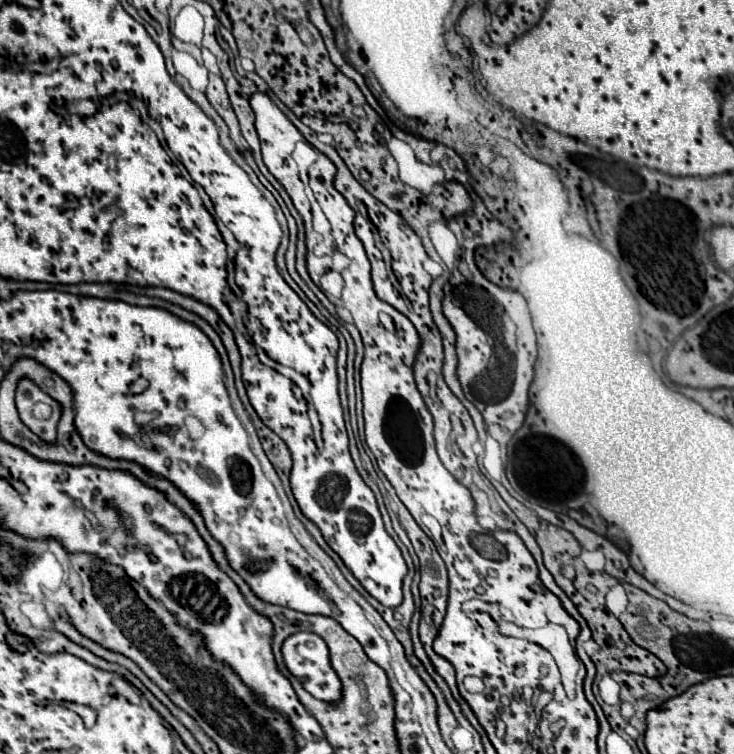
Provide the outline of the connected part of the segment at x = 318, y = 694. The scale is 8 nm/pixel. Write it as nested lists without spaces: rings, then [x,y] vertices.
[[[295,632],[291,634],[285,642],[283,642],[283,660],[287,670],[303,684],[303,688],[313,694],[319,700],[325,702],[335,702],[341,698],[341,682],[335,674],[335,670],[331,668],[329,662],[329,652],[327,652],[327,644],[323,642],[321,636],[315,636],[313,632]]]

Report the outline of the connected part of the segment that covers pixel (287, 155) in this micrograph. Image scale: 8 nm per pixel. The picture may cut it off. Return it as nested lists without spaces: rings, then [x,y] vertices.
[[[255,92],[251,98],[249,98],[249,104],[251,104],[251,110],[255,112],[255,130],[257,130],[257,134],[259,134],[259,140],[261,140],[261,154],[263,154],[263,162],[265,162],[265,166],[267,166],[267,170],[283,184],[283,188],[287,190],[287,194],[291,196],[291,200],[293,200],[293,204],[295,204],[295,208],[299,210],[299,214],[303,216],[303,220],[305,220],[305,230],[307,230],[307,272],[309,272],[309,276],[311,276],[311,280],[319,286],[319,276],[321,276],[321,258],[317,258],[315,254],[313,254],[313,248],[315,248],[315,244],[319,244],[319,234],[315,234],[313,232],[313,228],[311,228],[311,214],[309,214],[309,202],[307,202],[307,198],[305,198],[305,194],[303,194],[303,186],[301,188],[297,188],[297,186],[293,186],[291,188],[291,182],[301,182],[299,180],[299,176],[297,176],[297,164],[293,162],[293,158],[291,158],[291,152],[293,152],[293,146],[299,142],[299,140],[303,140],[303,136],[299,134],[299,130],[289,122],[289,118],[271,102],[271,98],[267,96],[267,94],[261,94],[261,92]]]

